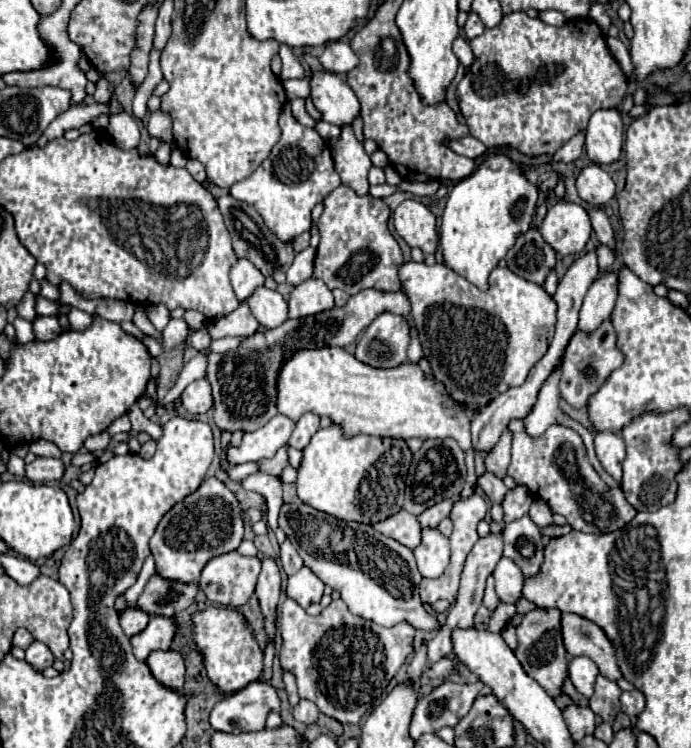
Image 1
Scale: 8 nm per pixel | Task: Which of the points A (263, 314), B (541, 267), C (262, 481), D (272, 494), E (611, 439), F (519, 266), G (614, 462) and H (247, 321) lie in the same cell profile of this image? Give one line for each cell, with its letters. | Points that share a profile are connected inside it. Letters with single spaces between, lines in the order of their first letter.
A
B F
C D
E G
H

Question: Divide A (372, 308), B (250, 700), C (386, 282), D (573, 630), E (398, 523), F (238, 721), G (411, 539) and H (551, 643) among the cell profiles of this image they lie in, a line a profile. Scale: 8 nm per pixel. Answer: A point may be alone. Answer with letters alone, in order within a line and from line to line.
A
B F
C
D
E G
H

